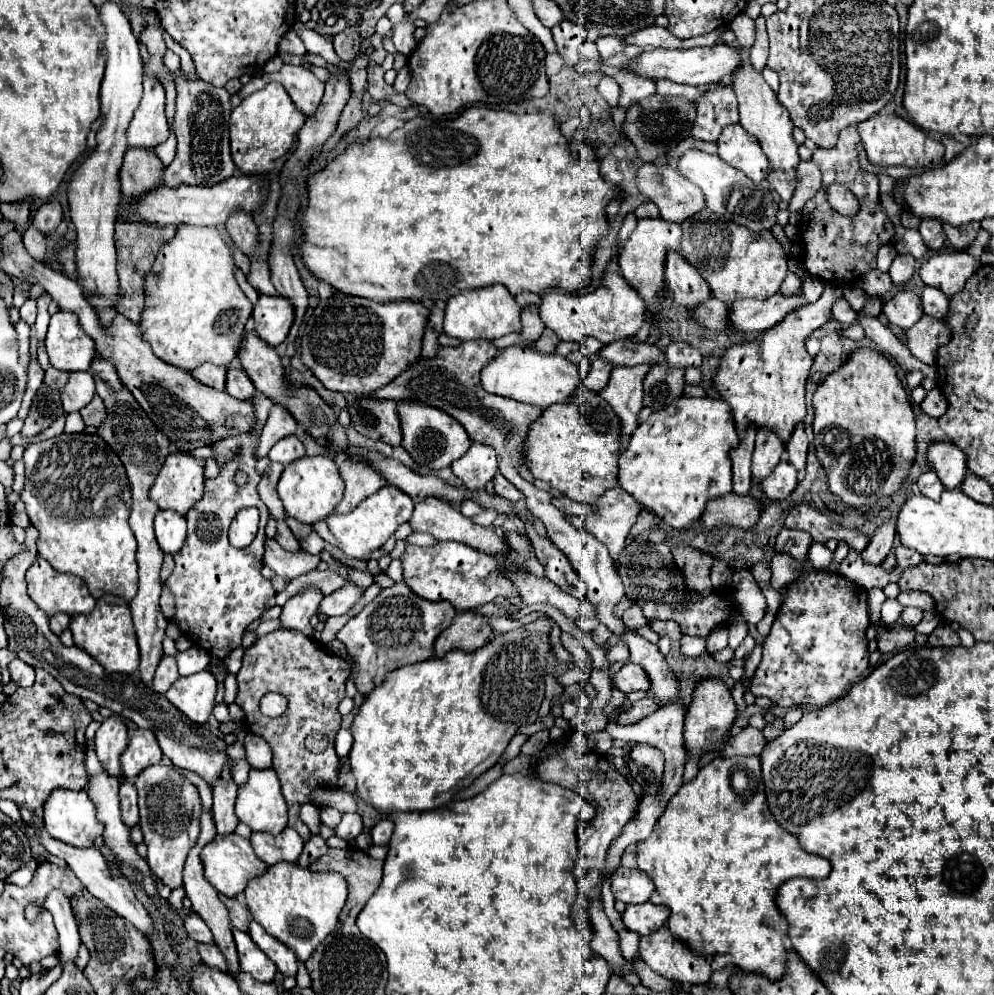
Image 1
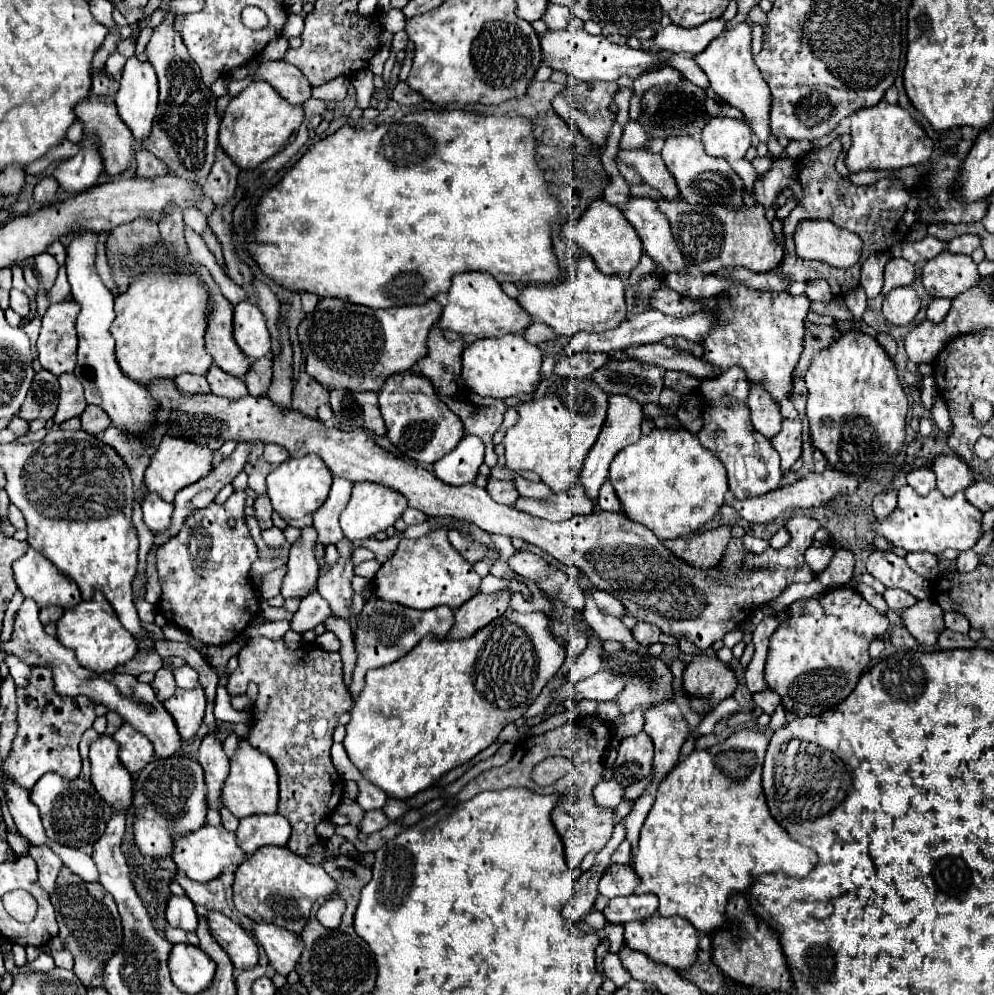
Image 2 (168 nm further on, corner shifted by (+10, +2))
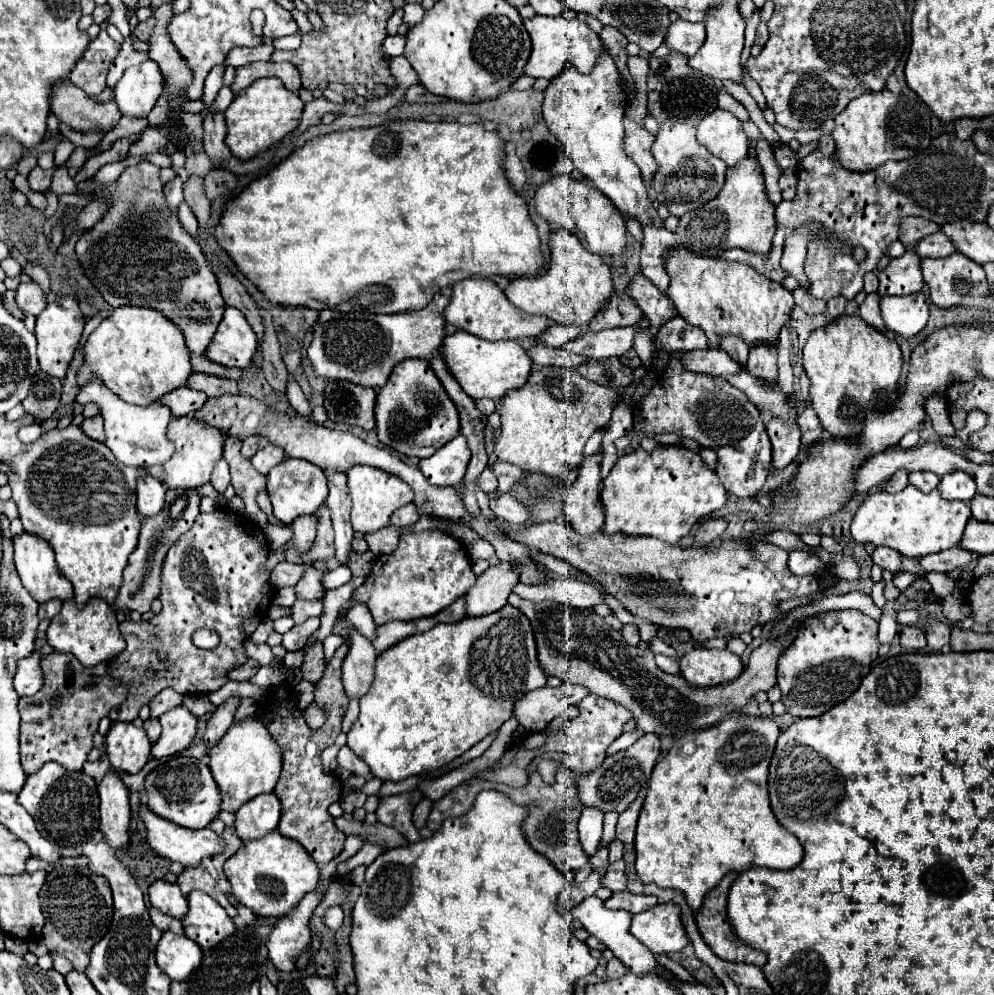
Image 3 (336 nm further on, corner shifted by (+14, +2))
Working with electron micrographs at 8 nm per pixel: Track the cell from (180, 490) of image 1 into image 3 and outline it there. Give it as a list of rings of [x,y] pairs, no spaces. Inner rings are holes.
[[[182,417],[172,419],[168,427],[168,439],[176,445],[176,451],[170,461],[164,463],[166,471],[166,487],[172,489],[194,489],[210,481],[210,475],[216,467],[216,463],[222,459],[222,447],[224,447],[224,433],[206,421],[194,419],[194,417]]]

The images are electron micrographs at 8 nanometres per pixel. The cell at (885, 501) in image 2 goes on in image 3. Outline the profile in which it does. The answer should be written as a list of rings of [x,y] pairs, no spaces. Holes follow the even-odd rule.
[[[896,471],[896,475],[892,475],[884,487],[884,491],[888,493],[896,493],[902,491],[908,485],[908,471]]]

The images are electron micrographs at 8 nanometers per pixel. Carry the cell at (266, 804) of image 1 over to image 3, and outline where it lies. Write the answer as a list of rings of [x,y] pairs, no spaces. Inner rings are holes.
[[[254,715],[234,723],[224,733],[220,743],[216,743],[208,751],[208,757],[210,757],[208,763],[210,771],[222,791],[222,809],[226,811],[238,811],[238,807],[250,801],[252,797],[274,791],[274,785],[282,769],[282,753],[278,743],[272,741],[266,725]]]

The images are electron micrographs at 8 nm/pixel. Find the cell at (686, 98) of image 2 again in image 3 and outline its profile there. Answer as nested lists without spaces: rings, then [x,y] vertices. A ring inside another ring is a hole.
[[[670,51],[666,57],[650,57],[650,73],[648,73],[648,113],[652,113],[658,121],[702,121],[708,113],[712,113],[718,105],[718,91],[722,83],[714,77],[708,77],[688,65],[688,57],[676,51]]]

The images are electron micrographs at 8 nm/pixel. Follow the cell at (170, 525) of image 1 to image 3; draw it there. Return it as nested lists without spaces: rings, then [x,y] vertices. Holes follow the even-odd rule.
[[[142,473],[136,481],[136,495],[138,495],[138,513],[144,517],[160,513],[164,507],[164,493],[166,487],[148,473]]]

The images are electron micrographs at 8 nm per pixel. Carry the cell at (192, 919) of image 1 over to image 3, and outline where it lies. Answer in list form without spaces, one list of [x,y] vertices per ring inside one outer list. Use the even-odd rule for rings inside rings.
[[[158,879],[150,885],[148,889],[148,897],[150,897],[150,903],[152,907],[160,909],[162,913],[168,913],[176,919],[182,917],[182,913],[186,913],[188,909],[188,901],[186,897],[182,895],[180,887],[176,883],[168,883],[164,879]]]

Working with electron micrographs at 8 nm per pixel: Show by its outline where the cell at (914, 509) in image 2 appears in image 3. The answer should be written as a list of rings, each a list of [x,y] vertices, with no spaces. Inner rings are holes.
[[[908,485],[894,495],[886,491],[870,493],[858,507],[850,531],[858,543],[886,545],[904,557],[924,557],[958,545],[968,519],[970,507],[964,501],[946,501],[936,489],[924,495],[914,485]]]

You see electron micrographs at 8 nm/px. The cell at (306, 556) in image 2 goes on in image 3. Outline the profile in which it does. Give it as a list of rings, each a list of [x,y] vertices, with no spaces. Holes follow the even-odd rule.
[[[316,513],[312,515],[300,515],[292,525],[294,529],[294,545],[298,551],[308,551],[310,545],[314,543],[314,537],[316,537],[316,527],[318,527],[318,517]]]

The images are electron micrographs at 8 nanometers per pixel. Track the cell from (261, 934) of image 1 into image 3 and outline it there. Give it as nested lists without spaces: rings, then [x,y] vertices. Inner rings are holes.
[[[308,893],[300,905],[294,909],[294,913],[288,913],[288,917],[282,917],[276,921],[270,939],[268,939],[268,953],[270,961],[276,965],[278,971],[294,971],[296,959],[306,951],[310,945],[310,917],[314,907],[320,901],[320,893]]]

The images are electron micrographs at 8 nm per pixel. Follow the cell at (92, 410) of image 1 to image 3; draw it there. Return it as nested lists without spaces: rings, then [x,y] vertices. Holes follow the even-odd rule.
[[[98,415],[98,417],[90,417],[90,419],[84,419],[82,431],[84,431],[90,439],[94,439],[94,441],[100,441],[100,443],[106,441],[106,437],[104,437],[104,421],[102,421],[100,415]]]

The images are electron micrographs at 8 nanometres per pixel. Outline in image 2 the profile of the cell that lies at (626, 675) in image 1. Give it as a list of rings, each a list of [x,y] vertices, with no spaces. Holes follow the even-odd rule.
[[[600,671],[584,681],[578,683],[564,683],[552,697],[554,699],[572,699],[574,695],[592,699],[592,701],[606,701],[614,699],[624,689],[624,681],[608,671]]]

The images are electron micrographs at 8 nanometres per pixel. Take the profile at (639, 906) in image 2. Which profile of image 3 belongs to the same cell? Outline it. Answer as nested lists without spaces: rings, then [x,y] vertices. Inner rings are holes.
[[[618,891],[606,901],[606,907],[608,909],[624,909],[630,913],[640,913],[640,911],[652,909],[656,903],[658,903],[658,899],[654,895],[636,895],[630,891]]]

